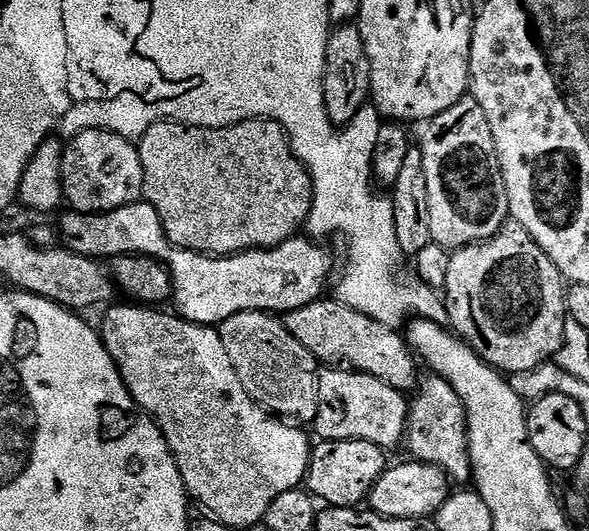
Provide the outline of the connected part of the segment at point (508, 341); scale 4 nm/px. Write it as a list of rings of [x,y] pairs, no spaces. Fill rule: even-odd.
[[[515,221],[504,224],[498,234],[452,251],[450,273],[442,288],[442,298],[448,310],[448,323],[469,347],[490,366],[509,376],[521,375],[549,362],[562,343],[564,320],[568,306],[564,303],[566,280],[560,270],[546,257],[534,237]]]

